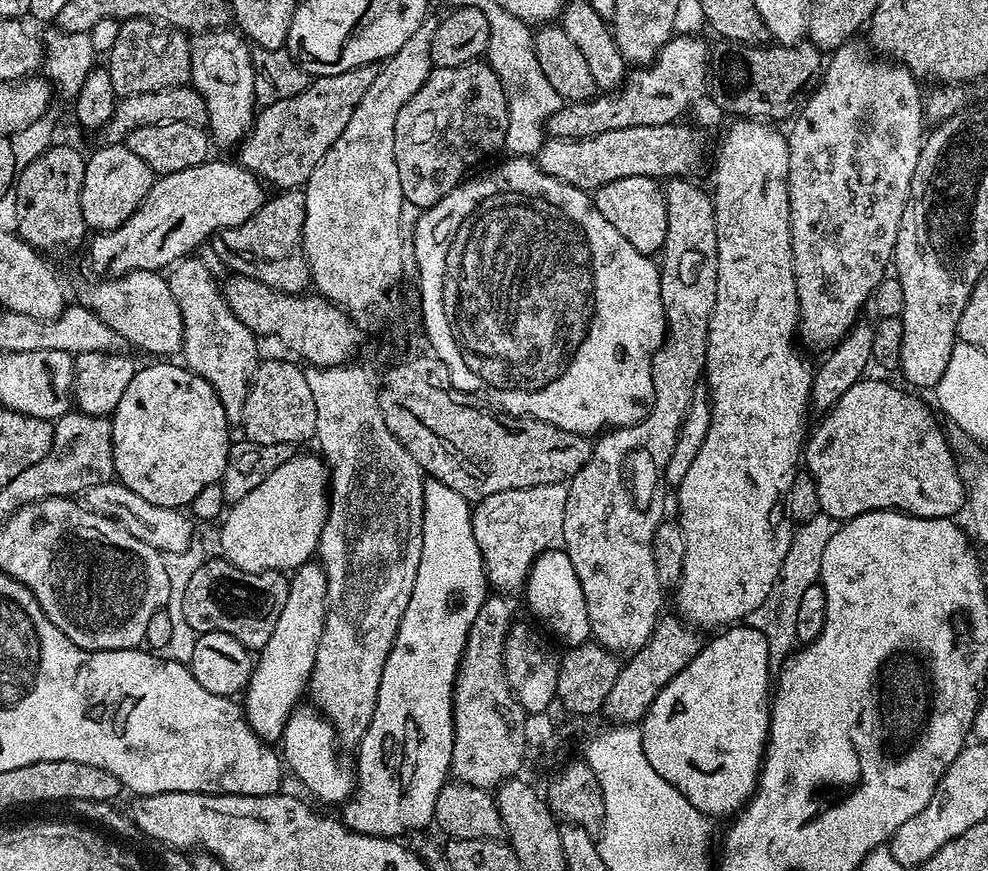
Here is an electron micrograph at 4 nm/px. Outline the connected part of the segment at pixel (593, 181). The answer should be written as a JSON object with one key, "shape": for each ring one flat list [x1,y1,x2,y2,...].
{"shape":[[684,123,606,130,606,134,594,134,585,140,548,138,537,150,534,159,546,174,585,190,601,188,606,186,606,182,618,182,618,178,674,178,687,173,684,172,687,168,698,167,704,160,704,147,708,144,702,129,691,128]]}

